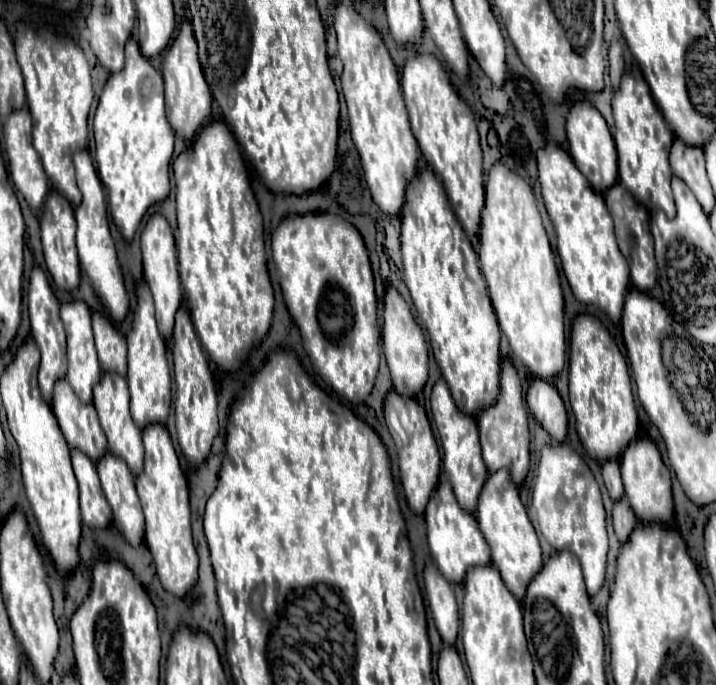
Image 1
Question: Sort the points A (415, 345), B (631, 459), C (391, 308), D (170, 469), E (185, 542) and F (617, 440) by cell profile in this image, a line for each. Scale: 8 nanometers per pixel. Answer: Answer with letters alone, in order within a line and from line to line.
A C
B
D E
F

